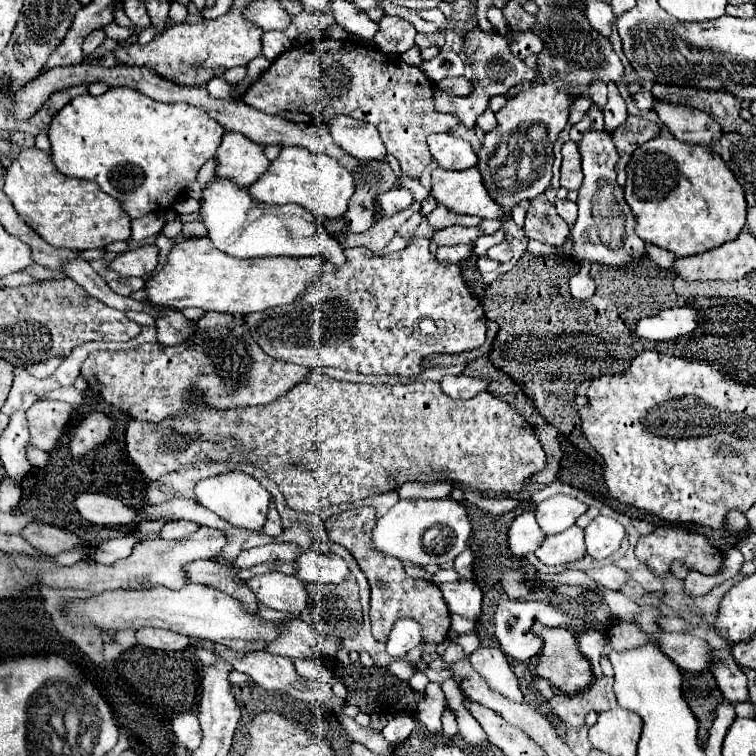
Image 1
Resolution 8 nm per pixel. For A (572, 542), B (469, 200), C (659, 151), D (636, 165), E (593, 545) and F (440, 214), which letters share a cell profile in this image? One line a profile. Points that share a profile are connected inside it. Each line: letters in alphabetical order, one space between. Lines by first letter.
A
B
C D
E
F

